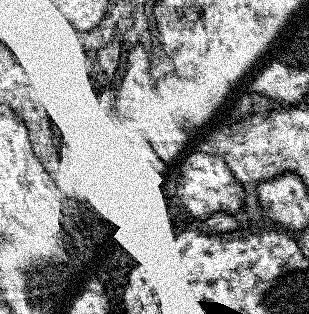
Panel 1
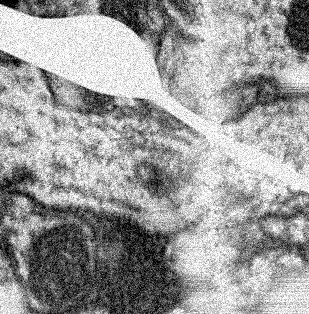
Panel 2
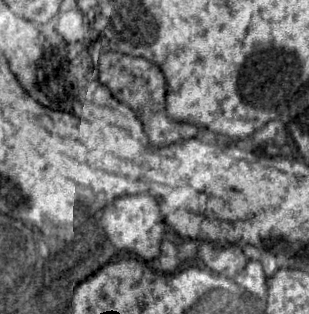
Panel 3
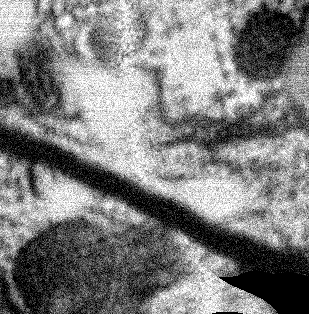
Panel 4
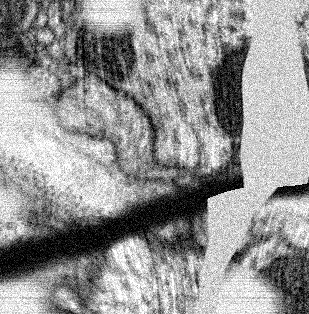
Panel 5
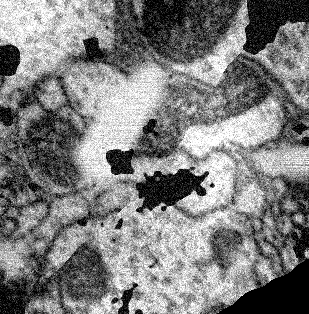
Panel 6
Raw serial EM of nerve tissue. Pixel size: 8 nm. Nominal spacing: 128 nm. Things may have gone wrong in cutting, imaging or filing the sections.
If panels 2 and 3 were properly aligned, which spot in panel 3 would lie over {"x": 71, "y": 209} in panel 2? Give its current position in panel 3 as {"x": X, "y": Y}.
{"x": 12, "y": 212}

